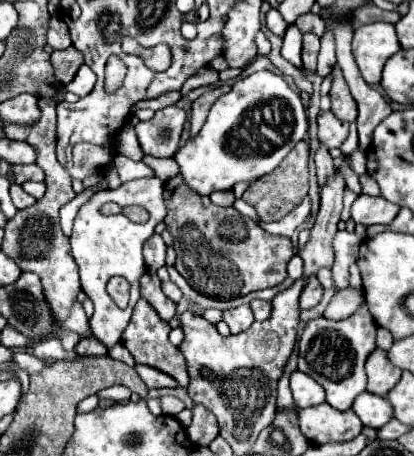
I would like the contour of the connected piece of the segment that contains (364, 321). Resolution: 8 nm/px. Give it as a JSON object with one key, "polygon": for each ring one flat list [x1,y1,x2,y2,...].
{"polygon":[[363,302,355,314,345,320,311,320,301,338,299,338,299,370,309,374,315,382,319,382,327,392,327,402,337,410,347,410,353,406,355,398,365,392,367,376,365,376,365,360,377,348,375,334,379,324,371,316,367,304]]}

